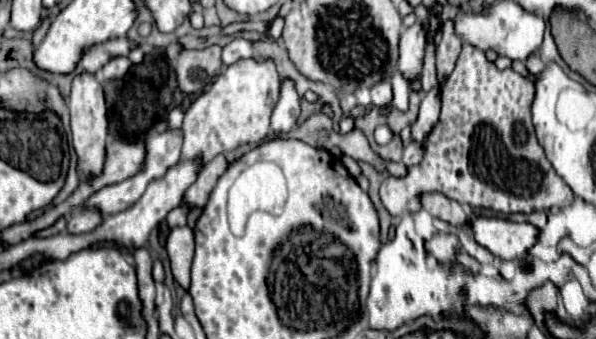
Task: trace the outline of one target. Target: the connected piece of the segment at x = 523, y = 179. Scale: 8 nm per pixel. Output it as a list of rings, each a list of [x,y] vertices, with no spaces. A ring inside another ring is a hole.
[[[463,44],[457,66],[453,74],[441,86],[441,118],[427,136],[425,158],[419,166],[409,168],[405,178],[389,176],[381,184],[381,202],[389,210],[391,216],[413,214],[421,210],[419,194],[421,192],[441,192],[459,204],[469,204],[475,208],[487,208],[503,214],[511,212],[539,212],[549,210],[553,206],[563,208],[573,204],[573,190],[555,174],[551,162],[547,162],[543,148],[535,138],[535,130],[531,124],[531,98],[535,96],[533,82],[525,80],[521,74],[507,70],[497,70],[493,62],[485,58],[485,52]]]

